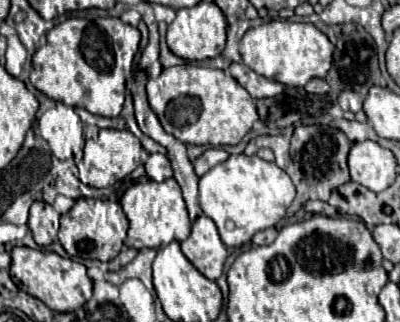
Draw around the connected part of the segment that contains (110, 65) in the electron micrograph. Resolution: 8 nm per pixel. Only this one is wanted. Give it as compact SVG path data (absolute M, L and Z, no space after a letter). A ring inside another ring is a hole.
M67 18L65 22L55 26L47 34L47 42L39 50L35 50L31 84L55 102L85 108L95 116L115 118L119 116L123 106L125 73L132 71L133 59L139 50L139 40L141 40L139 30L121 22L121 18L97 18L93 22L85 18Z

